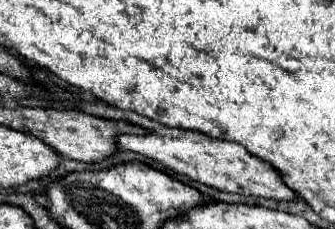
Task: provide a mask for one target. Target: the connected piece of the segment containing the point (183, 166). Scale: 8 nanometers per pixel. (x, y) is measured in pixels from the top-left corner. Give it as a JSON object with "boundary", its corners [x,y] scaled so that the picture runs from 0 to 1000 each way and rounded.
{"boundary":[[[439,511],[421,520],[415,550],[427,555],[439,581],[430,590],[355,590],[349,633],[361,651],[463,694],[487,729],[499,729],[534,764],[558,764],[576,790],[606,799],[636,825],[654,825],[654,834],[821,869],[821,878],[881,878],[887,869],[887,843],[851,808],[839,755],[821,729],[809,729],[785,694],[767,694],[761,677],[743,677],[743,659],[731,659],[731,642],[719,642],[707,624],[624,607],[618,590],[576,581],[576,572],[528,572],[528,563],[510,563],[510,555],[451,528]]]}

